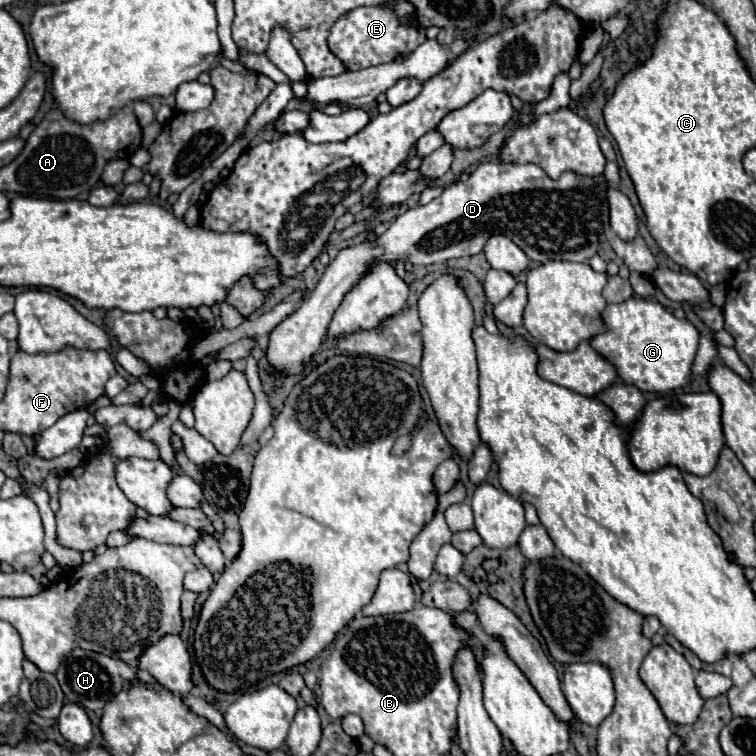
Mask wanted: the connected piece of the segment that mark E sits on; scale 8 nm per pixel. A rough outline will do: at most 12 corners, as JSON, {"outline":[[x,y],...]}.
{"outline":[[388,5],[352,9],[328,47],[346,71],[390,63],[424,41]]}

